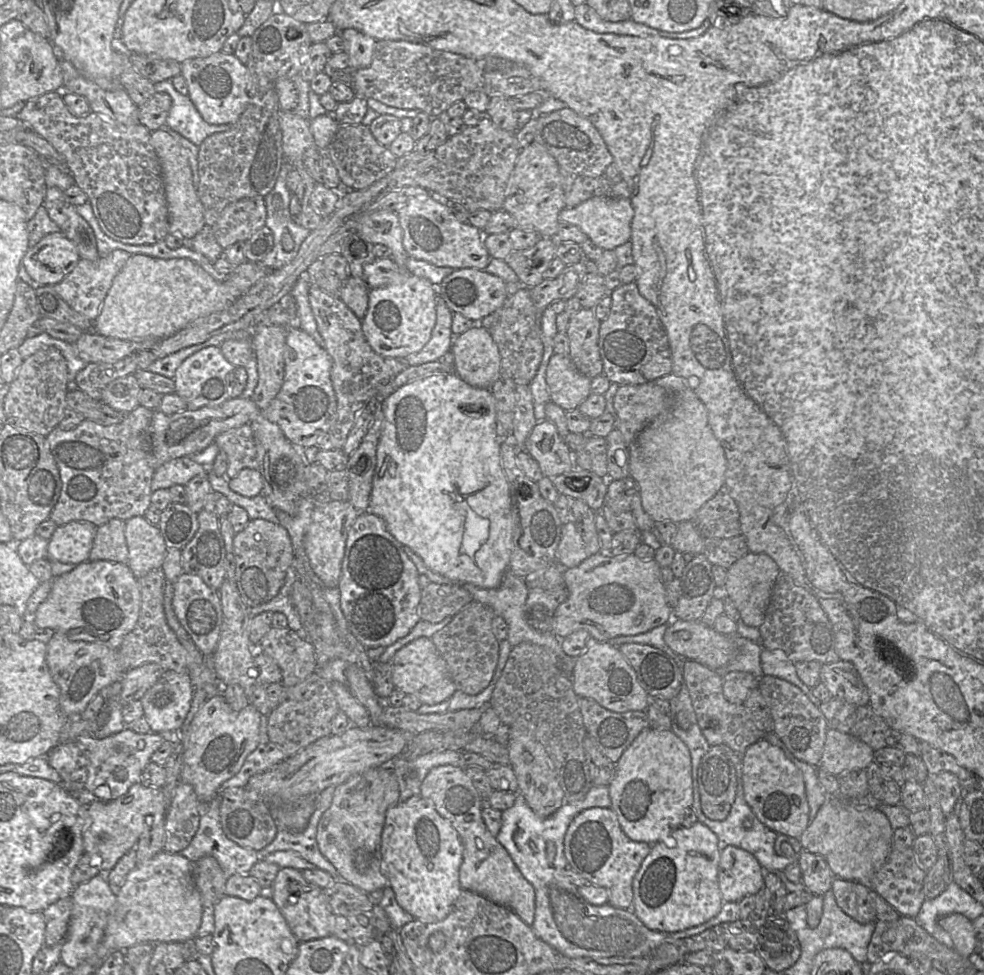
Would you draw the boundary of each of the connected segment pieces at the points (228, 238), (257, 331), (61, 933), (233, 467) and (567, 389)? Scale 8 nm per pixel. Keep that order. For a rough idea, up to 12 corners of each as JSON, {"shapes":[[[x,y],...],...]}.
{"shapes":[[[265,197],[228,204],[211,226],[224,249],[266,223]],[[253,328],[261,411],[282,387],[289,329]],[[71,896],[42,911],[46,924],[45,946],[65,940]],[[250,424],[219,434],[227,455],[227,479],[259,470]],[[569,354],[550,358],[550,401],[579,409],[592,394],[591,379]]]}

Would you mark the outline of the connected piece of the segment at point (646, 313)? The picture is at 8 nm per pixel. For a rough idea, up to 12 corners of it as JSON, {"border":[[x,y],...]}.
{"border":[[636,283],[601,322],[604,375],[642,385],[672,372],[655,307]]}

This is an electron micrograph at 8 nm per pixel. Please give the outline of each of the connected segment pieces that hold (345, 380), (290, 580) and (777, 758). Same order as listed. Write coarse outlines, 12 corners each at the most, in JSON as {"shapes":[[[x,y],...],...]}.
{"shapes":[[[310,285],[332,358],[337,406],[329,433],[342,449],[357,416],[409,365],[377,354],[362,320]],[[293,563],[279,593],[269,602],[249,608],[254,617],[266,611],[281,612],[288,627],[307,639],[292,602],[292,587],[298,578]],[[765,738],[742,758],[756,817],[799,838],[809,825],[802,772]]]}

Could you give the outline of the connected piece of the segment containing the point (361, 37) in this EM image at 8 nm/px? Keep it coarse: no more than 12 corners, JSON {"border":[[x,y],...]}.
{"border":[[354,28],[338,33],[346,40],[349,69],[372,62],[376,40]]}

